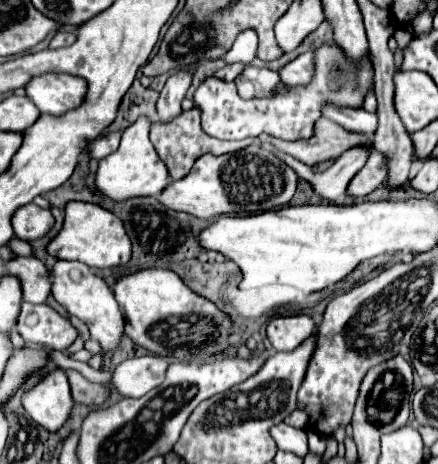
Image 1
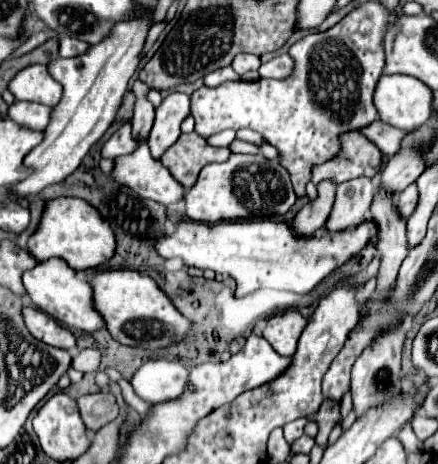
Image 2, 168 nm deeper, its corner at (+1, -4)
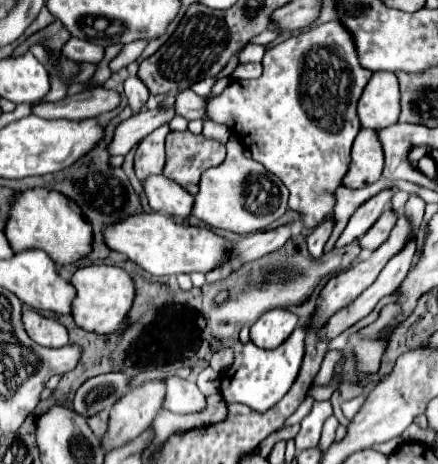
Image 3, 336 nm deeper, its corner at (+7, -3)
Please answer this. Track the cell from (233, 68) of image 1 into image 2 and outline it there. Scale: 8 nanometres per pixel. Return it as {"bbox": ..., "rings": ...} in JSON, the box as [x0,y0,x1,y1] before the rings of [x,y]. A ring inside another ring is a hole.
{"bbox":[233,52,261,76],"rings":[[[243,52],[243,54],[239,54],[235,60],[233,60],[233,70],[239,74],[239,76],[243,76],[243,72],[249,72],[249,70],[259,70],[259,66],[261,66],[261,58],[259,56],[251,56],[251,54],[247,54],[247,52]]]}

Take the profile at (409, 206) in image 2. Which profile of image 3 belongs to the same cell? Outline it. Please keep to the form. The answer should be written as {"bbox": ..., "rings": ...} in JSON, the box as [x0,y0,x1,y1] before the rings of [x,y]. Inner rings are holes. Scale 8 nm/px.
{"bbox":[359,207,399,249],"rings":[[[391,207],[385,209],[381,213],[381,217],[375,221],[375,225],[361,237],[361,241],[359,241],[361,247],[365,247],[365,249],[377,249],[389,237],[391,229],[397,223],[397,217],[399,217],[399,211],[395,211]]]}

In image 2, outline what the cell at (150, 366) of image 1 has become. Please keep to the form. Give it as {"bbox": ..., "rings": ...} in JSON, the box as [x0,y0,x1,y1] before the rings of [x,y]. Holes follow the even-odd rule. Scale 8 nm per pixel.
{"bbox":[131,360,193,402],"rings":[[[147,360],[133,376],[131,384],[137,396],[147,402],[167,402],[193,390],[189,380],[189,368],[171,360]]]}

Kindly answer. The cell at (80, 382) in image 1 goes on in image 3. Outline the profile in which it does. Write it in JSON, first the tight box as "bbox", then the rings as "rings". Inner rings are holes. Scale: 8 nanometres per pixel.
{"bbox":[87,411,107,437],"rings":[[[101,411],[101,413],[97,413],[97,415],[93,415],[93,417],[89,417],[87,419],[87,425],[91,427],[91,431],[97,435],[97,437],[103,437],[103,433],[105,433],[105,427],[107,427],[107,411]]]}

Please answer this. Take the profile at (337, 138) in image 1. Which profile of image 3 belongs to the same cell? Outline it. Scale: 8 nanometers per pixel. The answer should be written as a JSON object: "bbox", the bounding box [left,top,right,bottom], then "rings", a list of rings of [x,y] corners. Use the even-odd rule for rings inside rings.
{"bbox":[343,129,383,189],"rings":[[[361,129],[351,149],[351,163],[343,177],[349,189],[363,189],[375,183],[383,171],[383,151],[375,131]]]}

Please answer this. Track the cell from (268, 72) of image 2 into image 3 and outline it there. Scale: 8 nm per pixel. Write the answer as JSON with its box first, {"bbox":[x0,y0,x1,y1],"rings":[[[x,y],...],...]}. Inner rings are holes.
{"bbox":[231,63,263,79],"rings":[[[247,63],[247,65],[237,65],[235,71],[231,73],[233,79],[257,79],[263,73],[261,63]]]}

